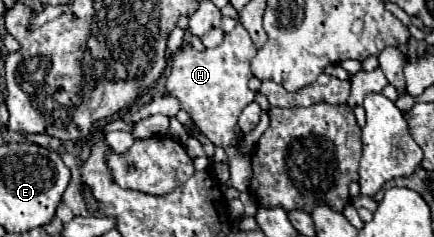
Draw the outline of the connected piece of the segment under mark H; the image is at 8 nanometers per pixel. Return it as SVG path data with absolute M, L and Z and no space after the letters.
M240 23L232 33L224 35L224 41L214 49L196 51L186 43L172 55L166 93L180 101L180 109L186 111L196 127L218 147L236 143L236 121L242 109L254 101L254 91L248 87L248 81L252 79L250 61L254 55L256 47Z

